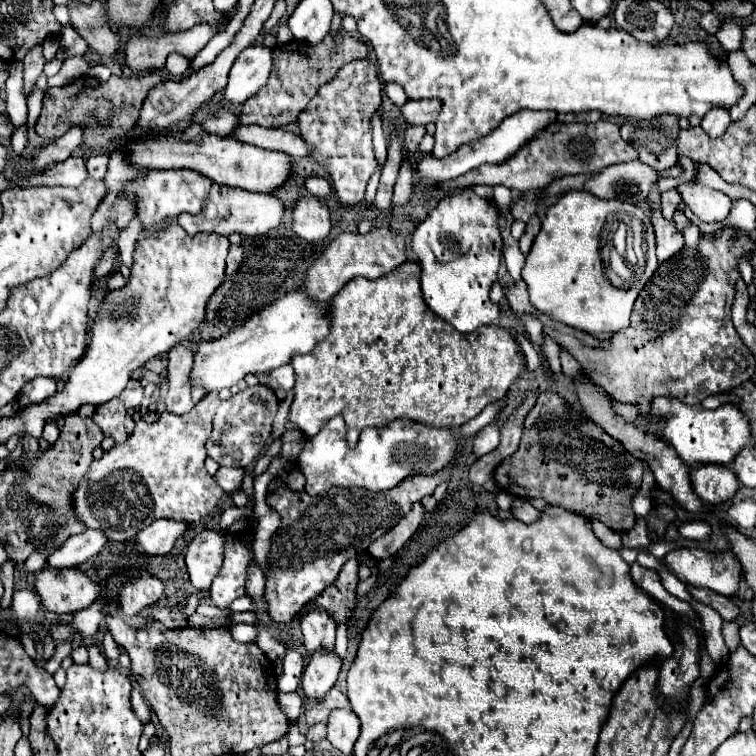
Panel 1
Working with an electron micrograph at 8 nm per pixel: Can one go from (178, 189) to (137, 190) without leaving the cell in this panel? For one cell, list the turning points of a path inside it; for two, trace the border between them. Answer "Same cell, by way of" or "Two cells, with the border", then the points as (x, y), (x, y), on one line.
Same cell, by way of (158, 194)

